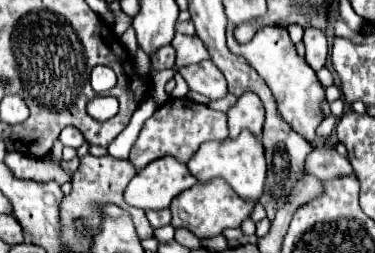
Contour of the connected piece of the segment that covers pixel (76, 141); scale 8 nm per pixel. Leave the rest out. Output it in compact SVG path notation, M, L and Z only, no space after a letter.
M68 126L68 128L64 128L64 130L60 132L60 142L62 142L64 146L80 148L80 146L84 144L84 136L82 136L82 132L78 132L78 128Z

